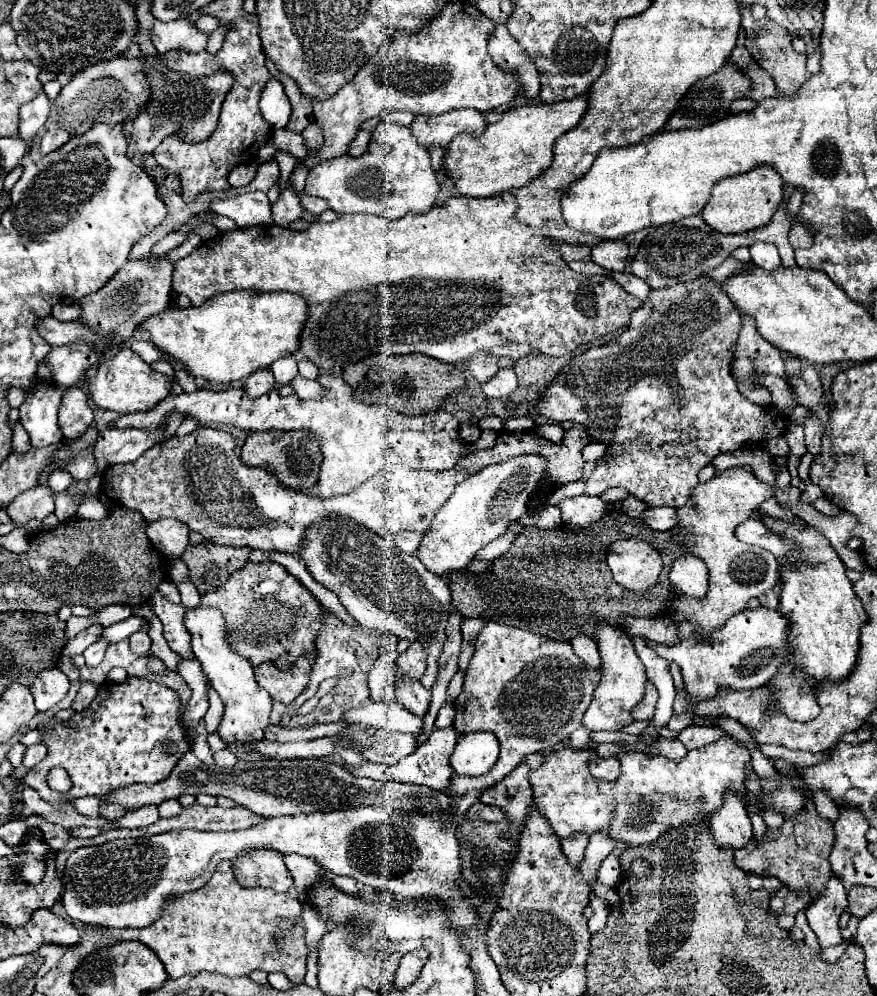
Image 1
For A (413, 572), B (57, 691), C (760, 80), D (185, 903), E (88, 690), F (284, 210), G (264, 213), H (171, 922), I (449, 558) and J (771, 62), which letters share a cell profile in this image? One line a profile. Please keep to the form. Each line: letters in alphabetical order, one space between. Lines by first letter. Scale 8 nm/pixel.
A
B
C
D H
E
F
G
I
J

